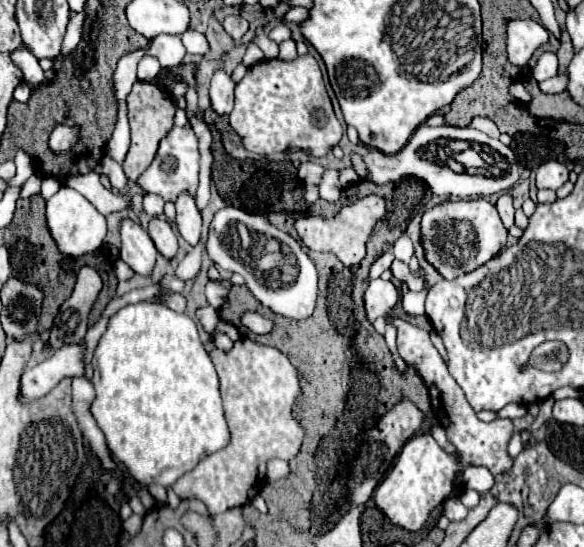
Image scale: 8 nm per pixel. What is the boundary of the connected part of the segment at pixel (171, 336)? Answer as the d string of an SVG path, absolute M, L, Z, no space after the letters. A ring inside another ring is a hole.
M147 301L119 309L99 339L91 365L91 383L97 391L91 413L95 415L99 429L105 433L111 453L125 463L129 473L141 485L159 483L169 487L211 451L219 451L229 443L229 429L223 417L215 365L199 339L197 323L185 313Z

